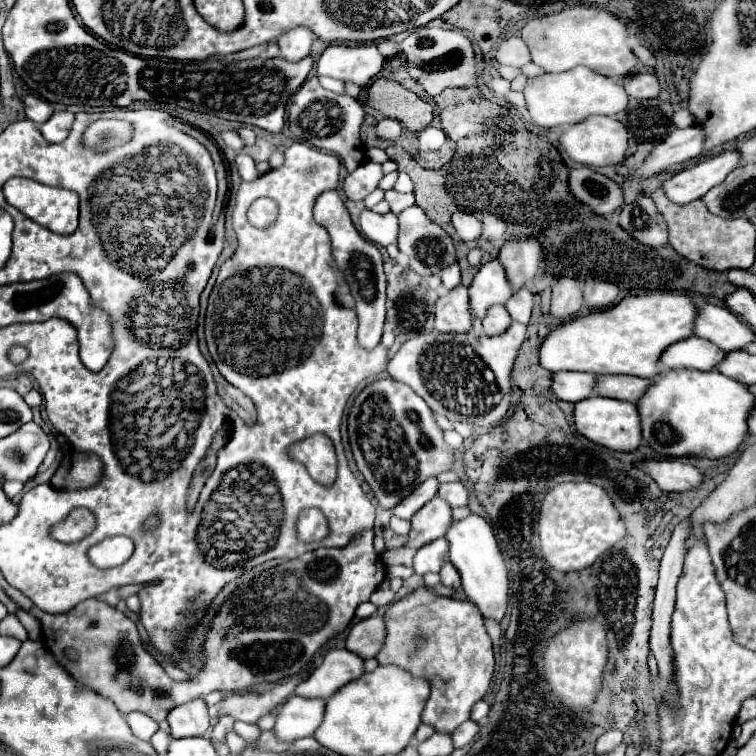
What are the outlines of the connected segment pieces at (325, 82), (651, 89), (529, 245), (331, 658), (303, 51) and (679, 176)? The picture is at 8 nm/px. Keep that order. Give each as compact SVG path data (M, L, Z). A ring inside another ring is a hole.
M320 77L320 83L322 83L322 87L328 89L328 91L334 91L334 93L338 93L338 95L346 95L346 87L344 87L344 83L338 81L338 79Z
M634 73L634 75L628 75L622 83L630 97L654 99L660 93L660 83L654 73Z
M524 237L524 239L516 239L516 241L508 241L500 255L498 255L508 283L512 287L512 291L520 291L522 287L526 287L540 265L540 243L536 237Z
M332 649L326 653L322 665L308 677L308 681L296 687L296 695L306 699L328 699L346 683L358 679L364 673L364 659L348 649Z
M294 27L294 29L290 29L288 33L284 33L278 39L282 59L292 59L292 61L304 59L310 53L312 41L314 41L314 35L312 35L310 29L306 29L306 27Z
M724 151L720 155L714 155L690 169L684 169L676 173L672 179L668 179L662 187L666 189L668 199L672 199L678 205L686 205L690 201L700 199L722 183L726 175L740 165L740 151Z

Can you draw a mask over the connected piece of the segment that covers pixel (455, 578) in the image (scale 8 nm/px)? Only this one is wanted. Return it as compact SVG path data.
M446 563L446 567L440 569L440 577L442 577L442 585L444 587L452 587L452 589L460 589L460 575L454 569L452 563Z

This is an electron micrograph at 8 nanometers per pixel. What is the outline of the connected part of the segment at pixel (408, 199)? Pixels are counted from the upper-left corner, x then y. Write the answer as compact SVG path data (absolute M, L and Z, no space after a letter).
M390 189L390 191L386 191L386 201L390 203L392 213L400 215L406 207L414 205L414 193L398 193L398 191Z

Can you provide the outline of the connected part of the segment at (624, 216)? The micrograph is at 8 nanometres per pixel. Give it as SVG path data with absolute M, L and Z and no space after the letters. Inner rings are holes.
M638 197L624 205L618 213L618 225L648 247L662 247L668 243L666 223L650 197Z

